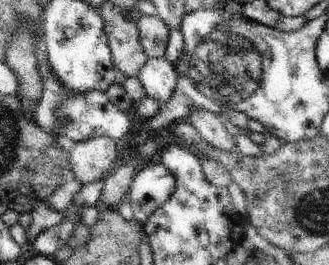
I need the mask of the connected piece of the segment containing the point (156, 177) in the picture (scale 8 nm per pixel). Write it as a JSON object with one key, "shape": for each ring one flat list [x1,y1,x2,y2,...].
{"shape":[[148,163,135,175,126,201,132,205,134,220,146,223,175,192,176,178,163,163]]}

